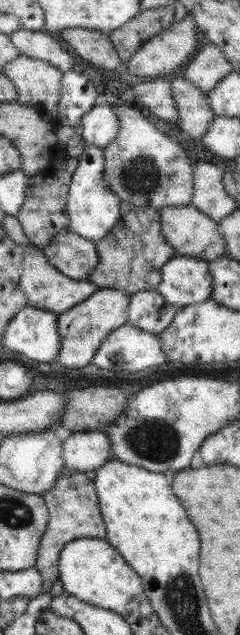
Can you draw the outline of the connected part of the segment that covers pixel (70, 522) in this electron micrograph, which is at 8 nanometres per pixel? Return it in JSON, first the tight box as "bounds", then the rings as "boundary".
{"bounds":[34,468,106,591],"boundary":[[[64,468],[54,487],[50,491],[44,492],[40,496],[45,500],[49,522],[42,539],[40,539],[38,557],[34,567],[37,568],[37,571],[40,571],[44,579],[42,591],[49,591],[54,582],[59,580],[58,559],[60,559],[60,551],[64,549],[64,545],[80,538],[105,539],[106,526],[104,526],[104,520],[102,520],[101,510],[99,509],[94,479],[91,478],[90,474]]]}

